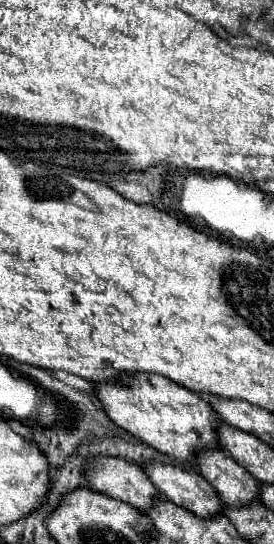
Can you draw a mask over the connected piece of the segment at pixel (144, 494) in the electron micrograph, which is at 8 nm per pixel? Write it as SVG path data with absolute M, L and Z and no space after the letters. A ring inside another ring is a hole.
M92 458L86 480L92 490L128 502L142 512L152 508L154 498L160 496L146 472L122 458Z

